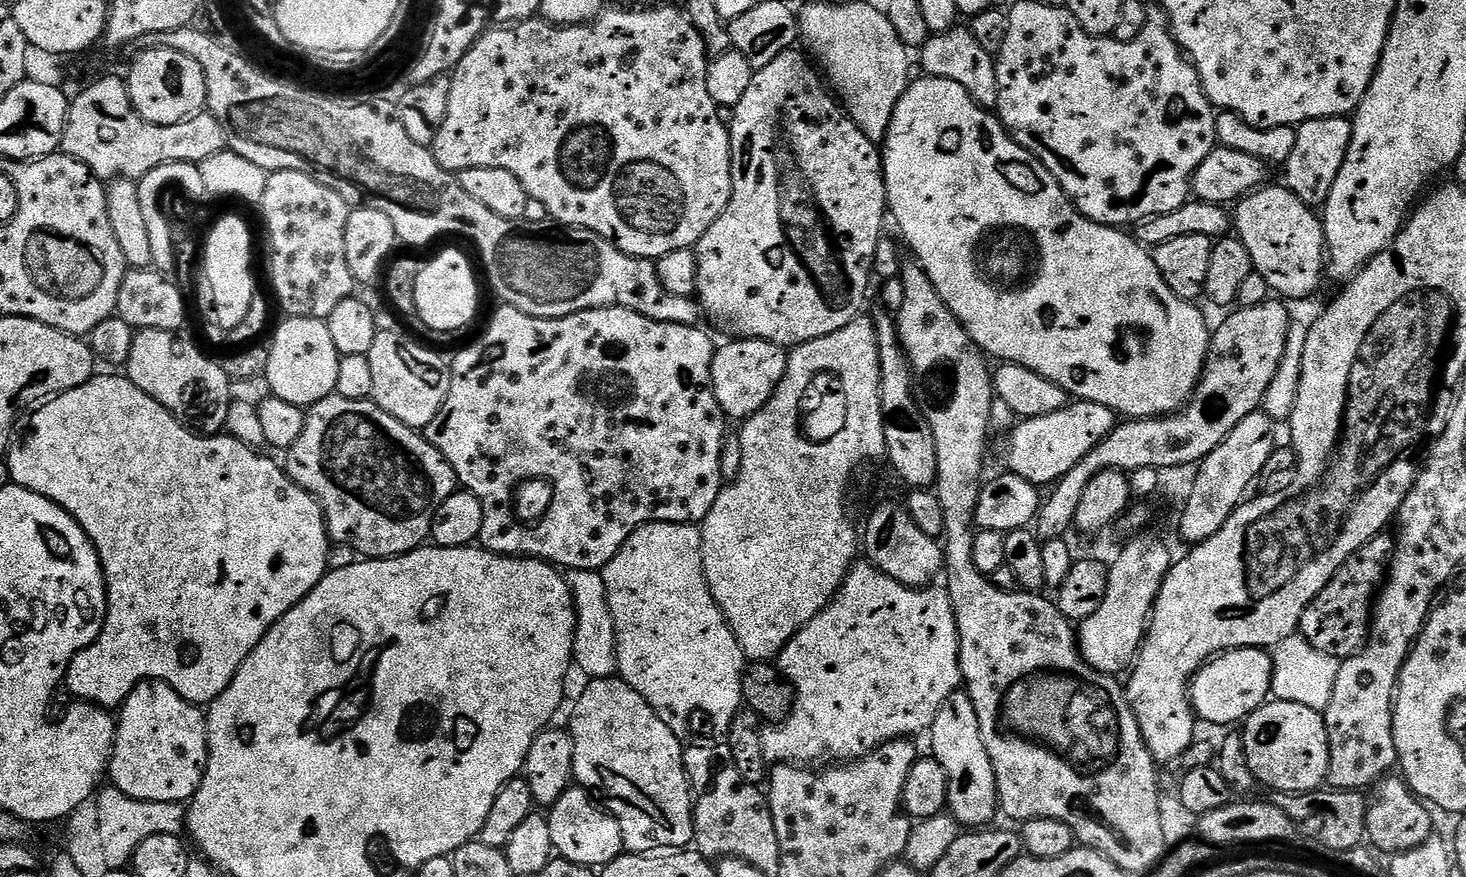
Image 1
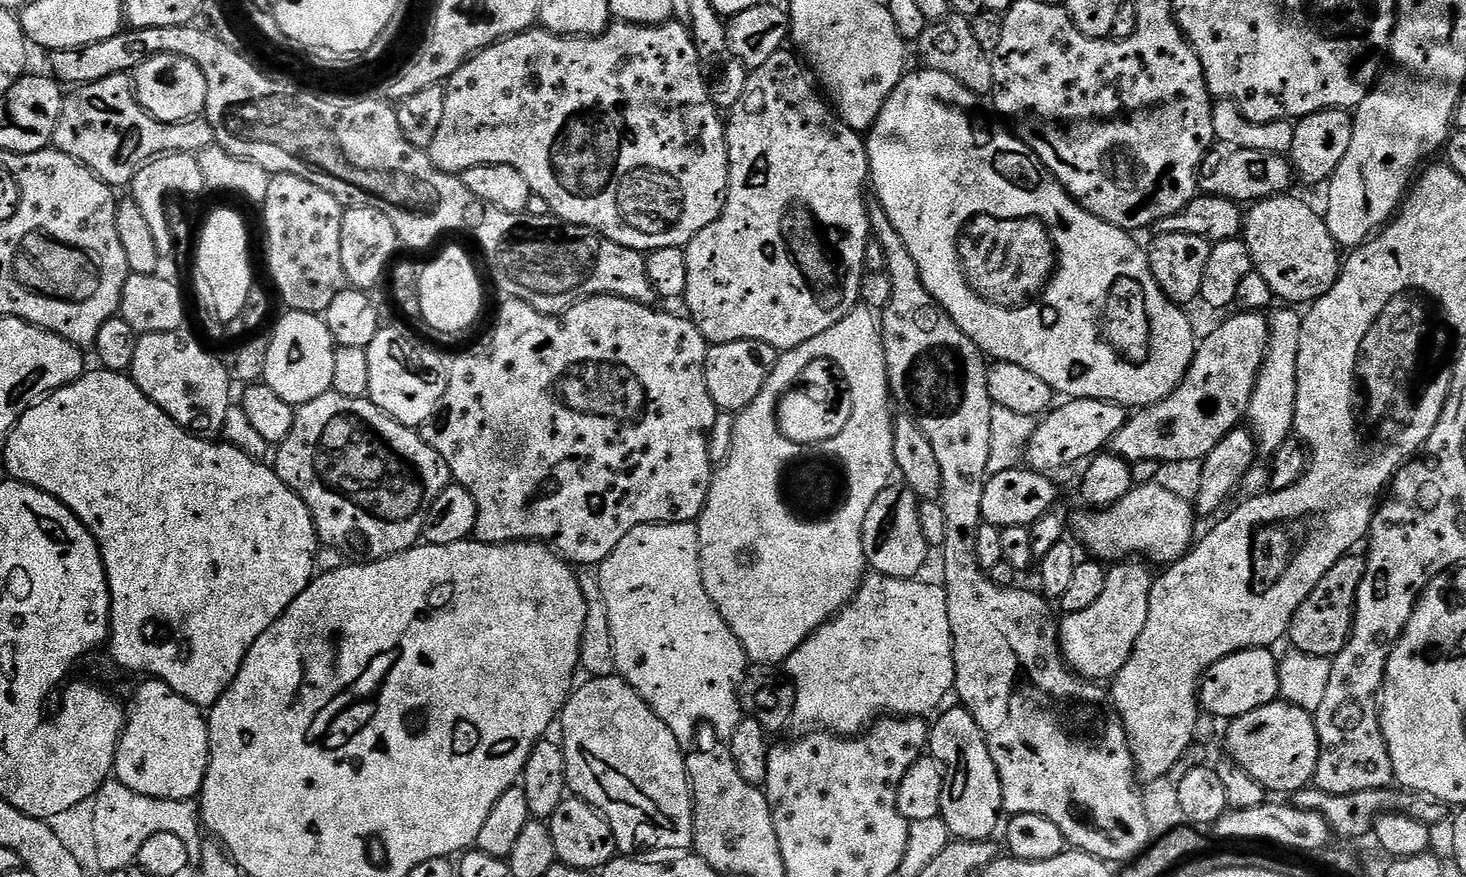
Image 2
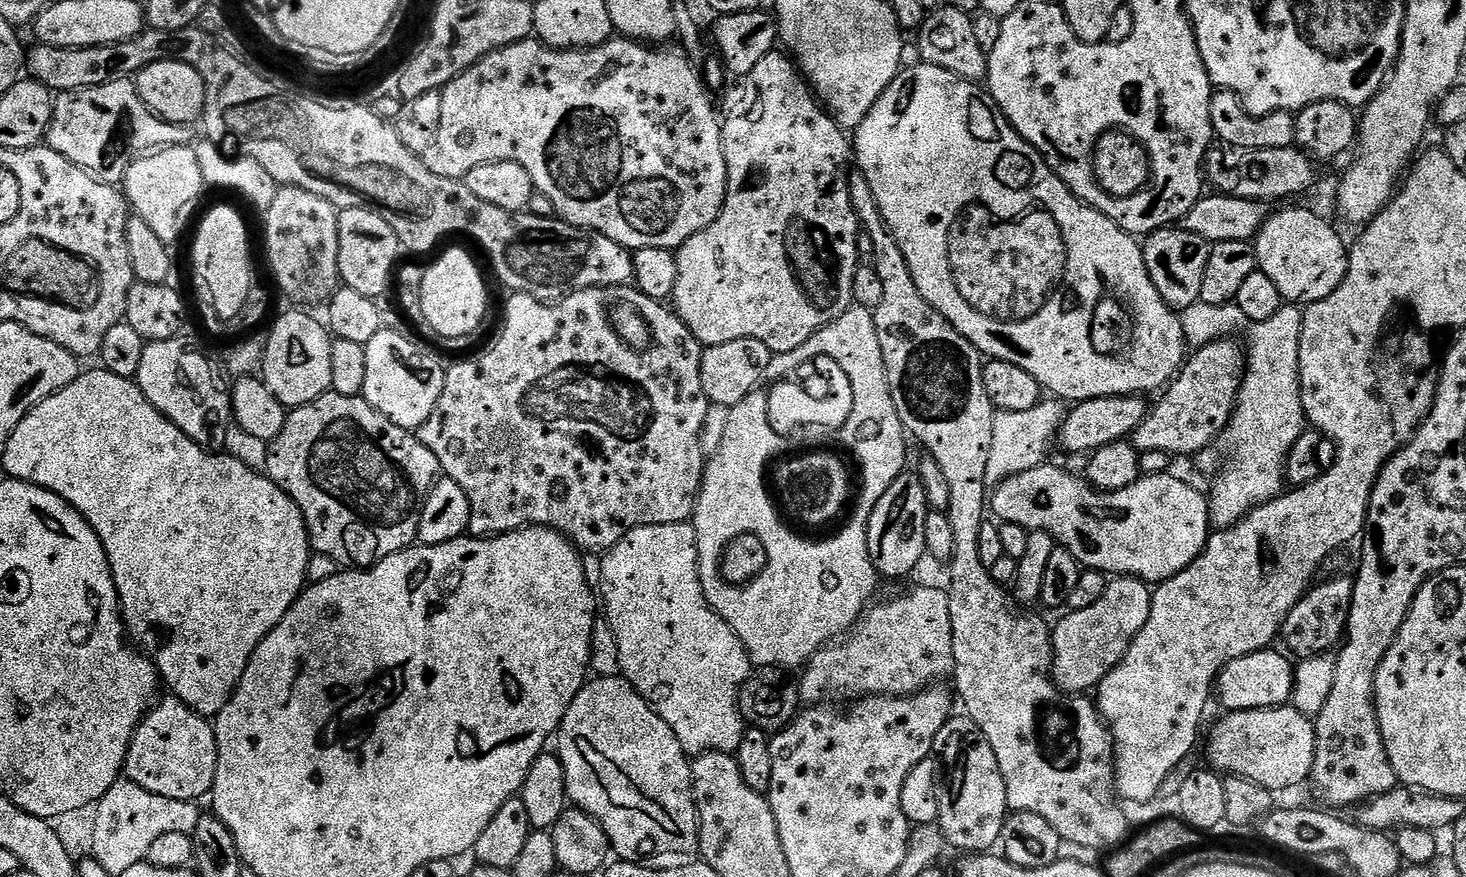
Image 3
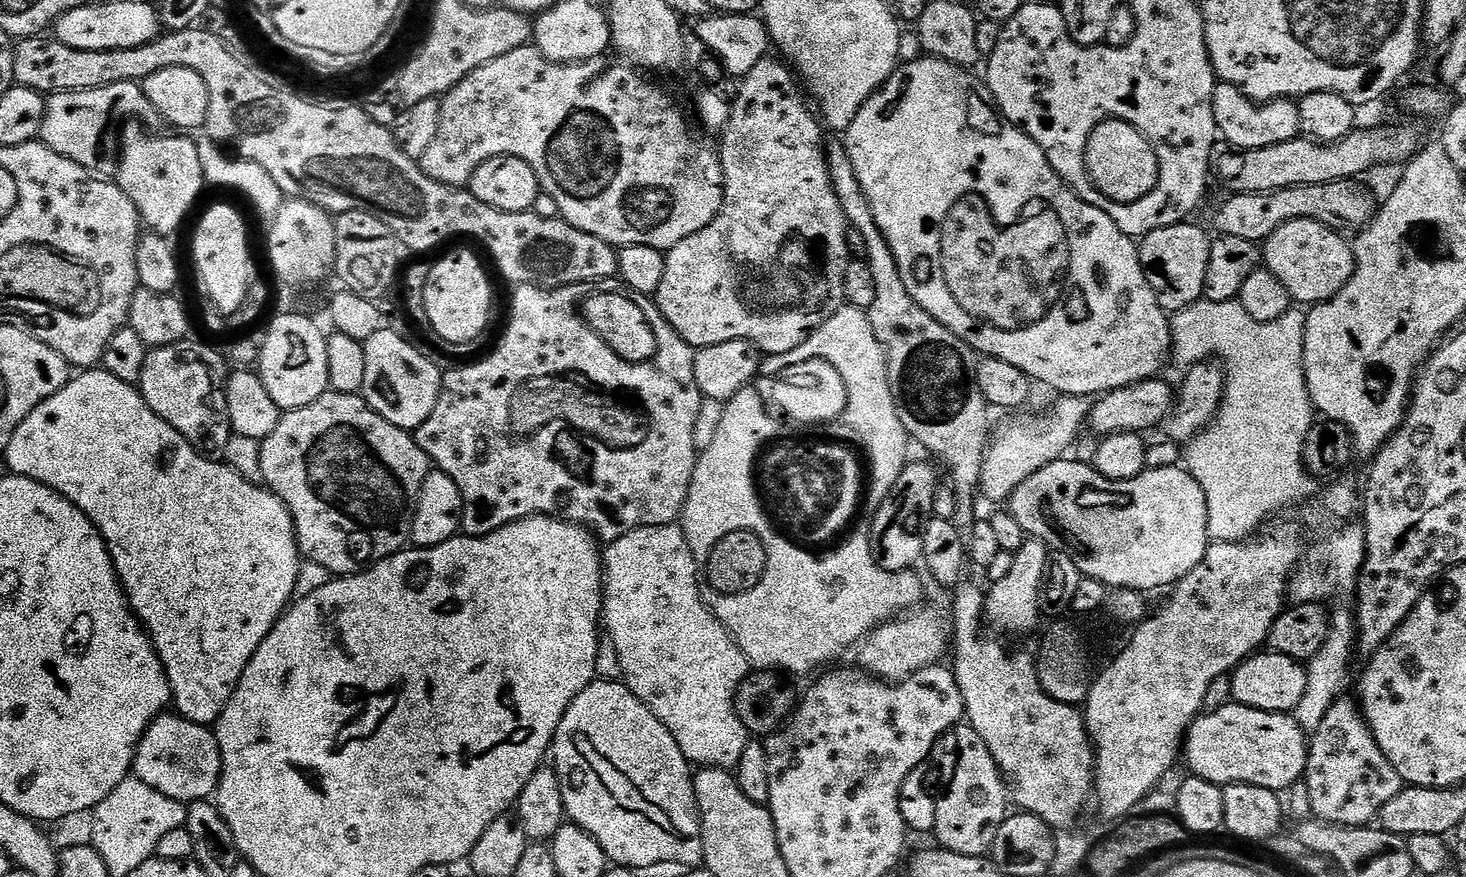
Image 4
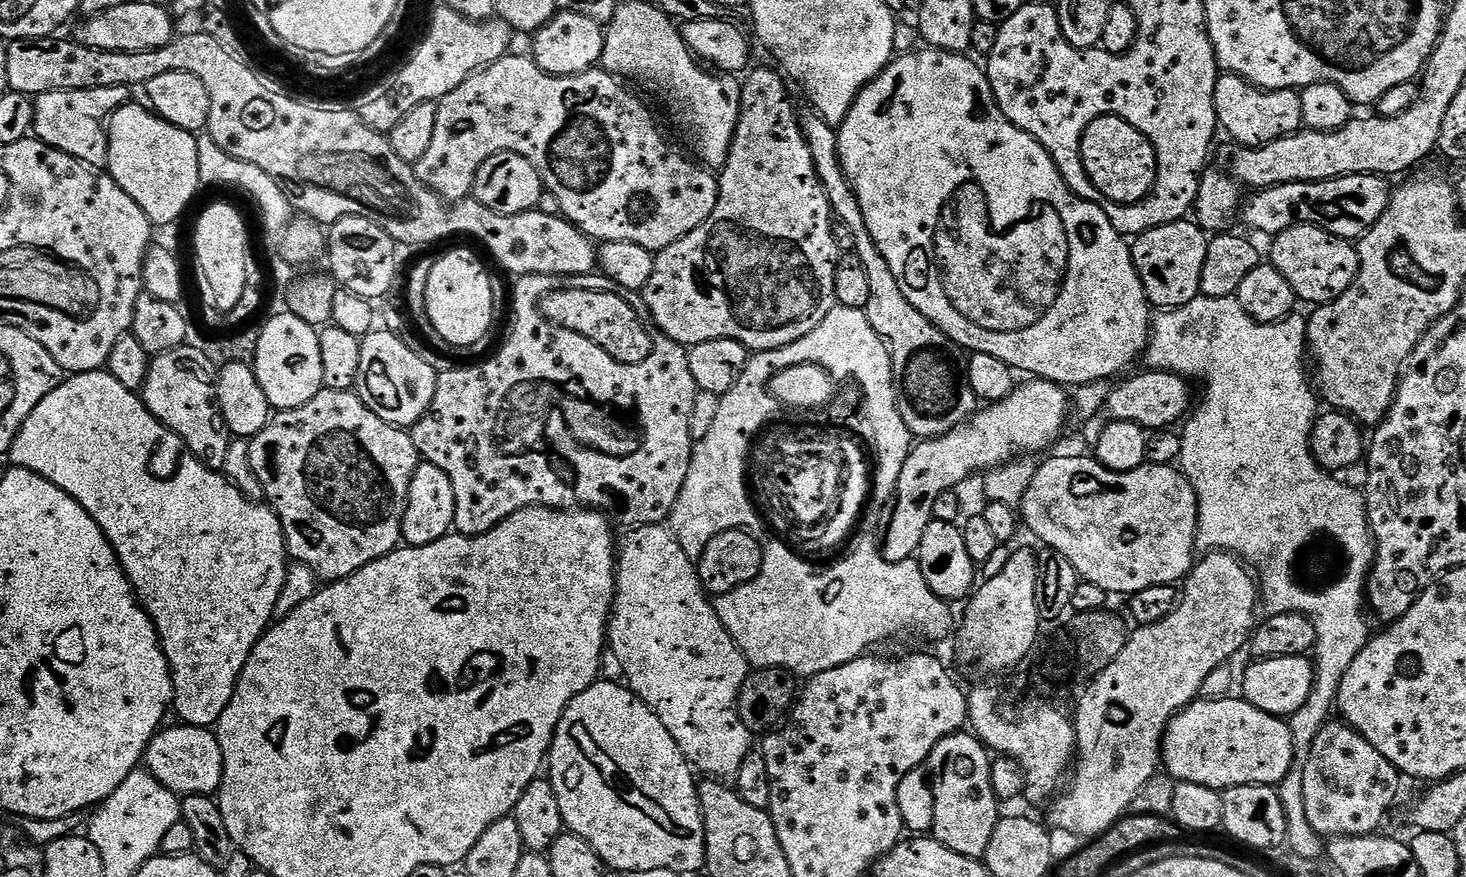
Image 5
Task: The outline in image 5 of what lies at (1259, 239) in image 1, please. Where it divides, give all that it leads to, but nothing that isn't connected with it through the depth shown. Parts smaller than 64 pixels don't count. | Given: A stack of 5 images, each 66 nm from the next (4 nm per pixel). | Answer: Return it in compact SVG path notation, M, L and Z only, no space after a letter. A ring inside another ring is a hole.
M1299 224L1282 230L1271 241L1272 256L1270 263L1290 282L1297 301L1304 300L1311 306L1328 304L1337 300L1354 282L1360 273L1360 254L1357 245L1350 240L1343 240L1318 226Z

